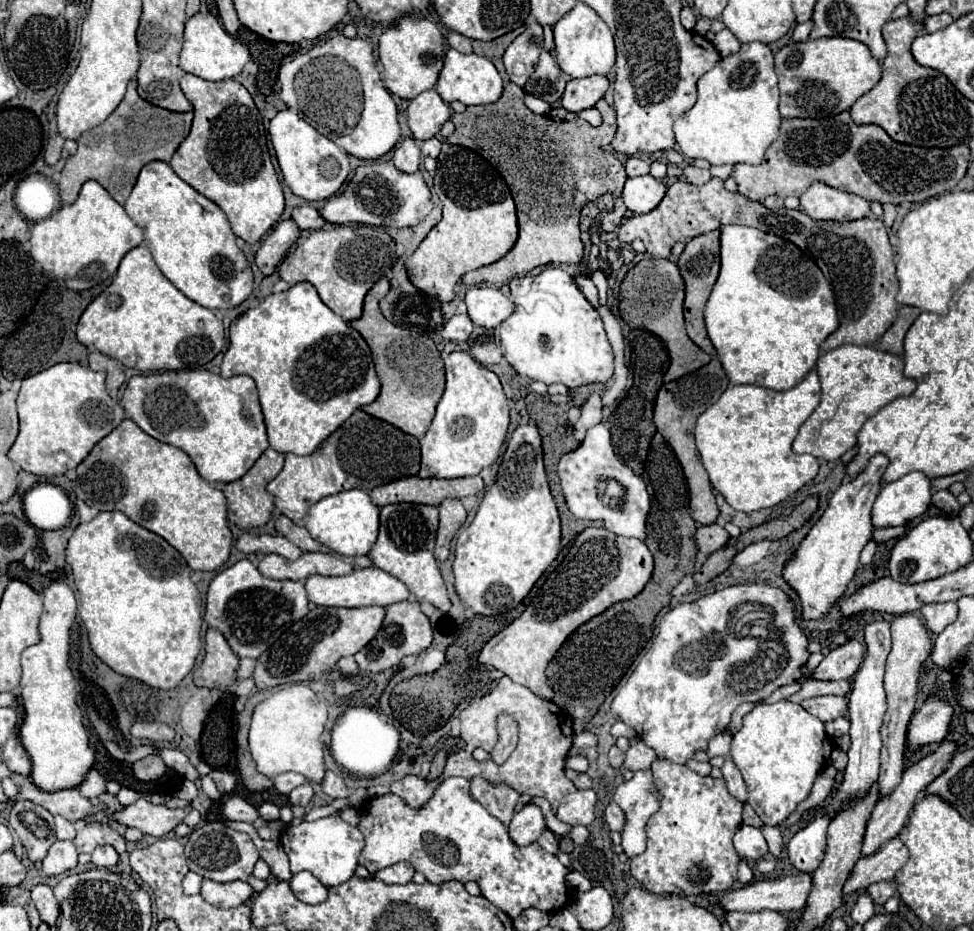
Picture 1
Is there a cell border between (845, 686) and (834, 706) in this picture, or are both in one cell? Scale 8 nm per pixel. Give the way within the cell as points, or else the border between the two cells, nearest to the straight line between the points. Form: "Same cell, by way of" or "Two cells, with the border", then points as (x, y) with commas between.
Two cells, with the border (801, 704), (804, 700), (810, 699), (811, 697), (827, 695), (848, 696)

